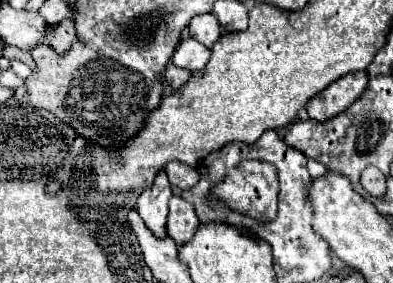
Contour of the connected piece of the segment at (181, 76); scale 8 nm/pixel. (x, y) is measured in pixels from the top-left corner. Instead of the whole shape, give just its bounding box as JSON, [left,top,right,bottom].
[164,64,192,90]

